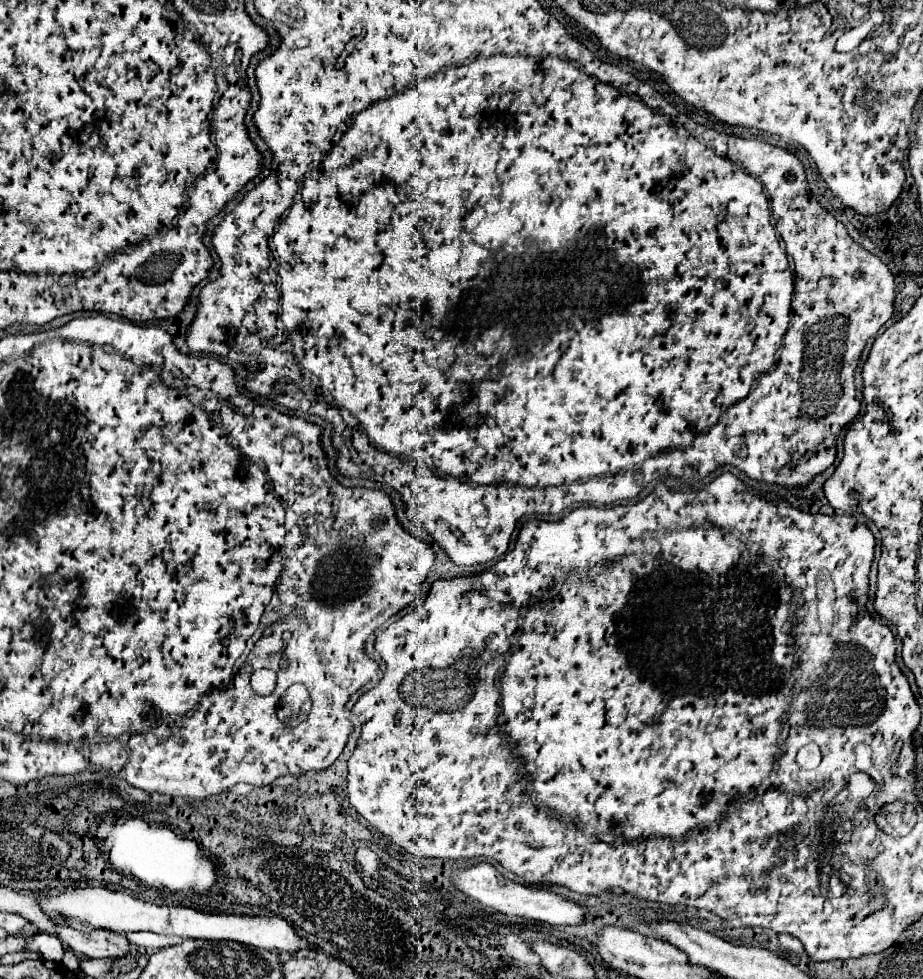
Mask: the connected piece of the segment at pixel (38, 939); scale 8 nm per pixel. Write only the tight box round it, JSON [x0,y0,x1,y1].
[28,934,64,962]

